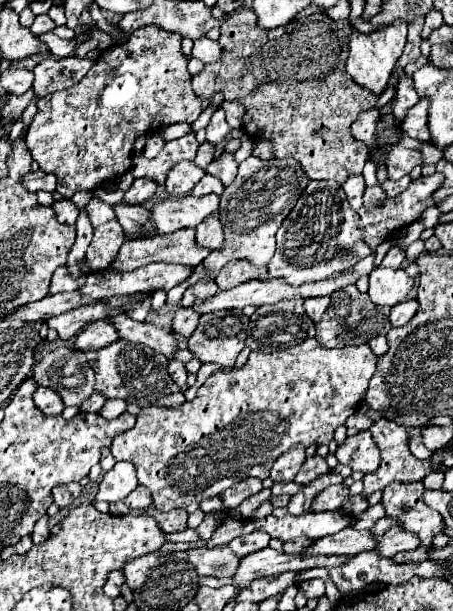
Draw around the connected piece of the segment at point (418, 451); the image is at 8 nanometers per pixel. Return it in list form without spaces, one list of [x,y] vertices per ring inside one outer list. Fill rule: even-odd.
[[[412,427],[409,430],[409,448],[412,454],[419,460],[427,460],[432,456],[432,451],[428,450],[421,441],[422,427]]]

